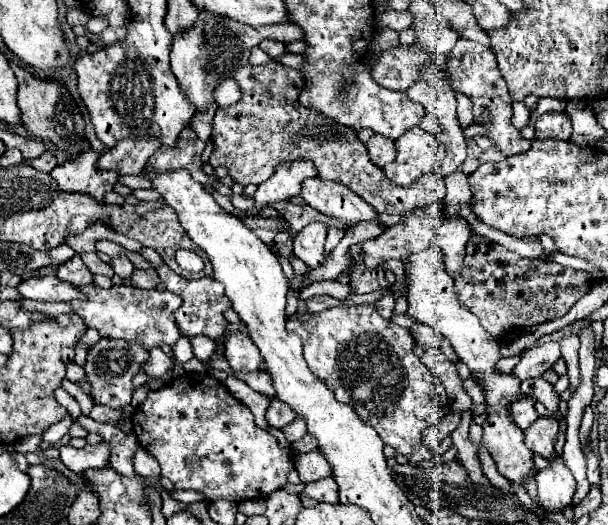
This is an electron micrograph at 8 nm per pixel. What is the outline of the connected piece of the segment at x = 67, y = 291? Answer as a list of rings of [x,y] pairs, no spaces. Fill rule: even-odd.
[[[54,274],[44,278],[22,280],[16,286],[16,290],[22,298],[44,300],[44,302],[70,302],[70,300],[76,300],[76,296],[80,296],[80,292],[76,292],[72,284],[58,280]]]

